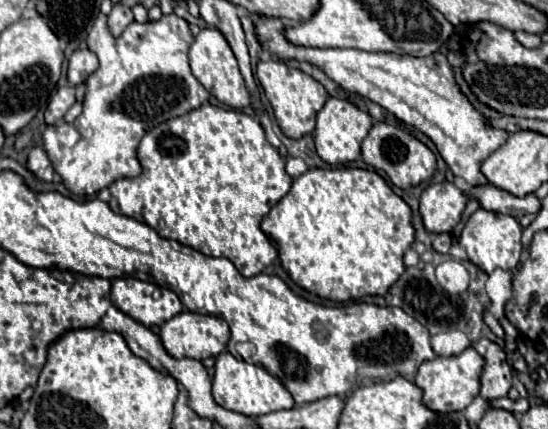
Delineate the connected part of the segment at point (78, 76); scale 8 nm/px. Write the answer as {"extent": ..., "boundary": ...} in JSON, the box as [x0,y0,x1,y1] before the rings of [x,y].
{"extent":[67,50,99,86],"boundary":[[[75,50],[69,58],[69,70],[67,70],[67,76],[69,76],[69,84],[71,86],[77,86],[81,82],[85,82],[95,70],[97,70],[99,62],[97,62],[97,56],[91,52],[91,50]]]}

